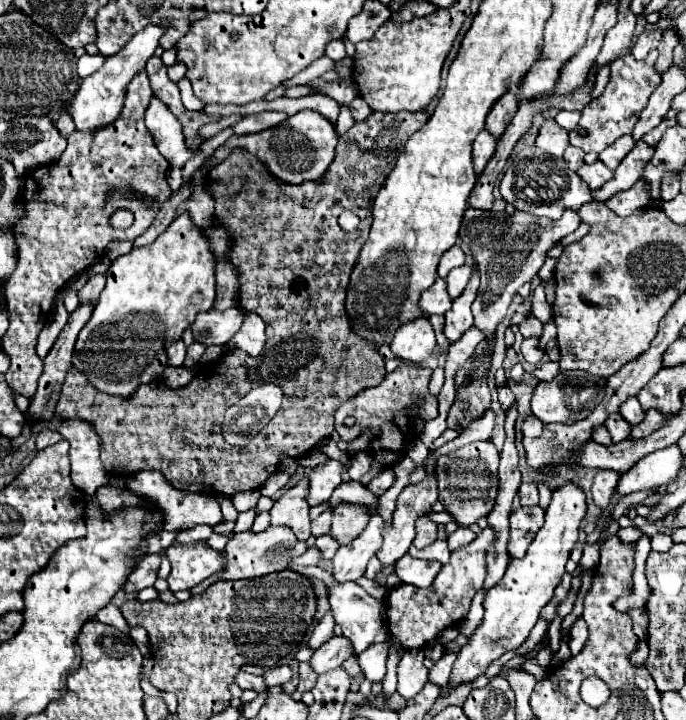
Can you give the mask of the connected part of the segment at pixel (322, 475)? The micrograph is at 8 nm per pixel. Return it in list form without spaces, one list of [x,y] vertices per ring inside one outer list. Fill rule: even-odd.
[[[348,456],[348,462],[336,462],[336,460],[326,460],[322,464],[318,464],[312,474],[308,476],[310,480],[310,492],[308,492],[308,502],[310,506],[316,506],[324,500],[328,500],[334,492],[334,488],[342,482],[342,474],[350,470],[354,456]]]

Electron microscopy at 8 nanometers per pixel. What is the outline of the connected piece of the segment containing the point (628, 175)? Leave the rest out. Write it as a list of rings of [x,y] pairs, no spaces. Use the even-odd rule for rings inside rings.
[[[640,140],[620,162],[618,170],[614,170],[614,178],[610,182],[606,182],[606,186],[602,186],[600,190],[594,192],[594,200],[604,202],[608,198],[612,198],[616,192],[632,188],[632,184],[642,176],[646,164],[652,160],[654,152],[656,152],[656,146],[650,146],[644,140]]]

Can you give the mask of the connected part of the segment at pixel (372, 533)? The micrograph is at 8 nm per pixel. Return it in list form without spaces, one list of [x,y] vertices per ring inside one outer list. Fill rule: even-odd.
[[[374,514],[360,536],[356,536],[350,544],[338,548],[336,556],[332,558],[334,562],[332,574],[338,582],[350,582],[364,576],[368,560],[382,546],[382,530],[384,530],[384,520],[382,516]]]

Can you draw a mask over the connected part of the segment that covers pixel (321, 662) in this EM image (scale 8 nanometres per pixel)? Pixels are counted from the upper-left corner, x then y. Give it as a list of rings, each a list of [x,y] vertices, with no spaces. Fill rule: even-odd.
[[[334,636],[314,652],[310,666],[314,668],[314,672],[324,674],[328,670],[342,666],[342,662],[348,660],[350,656],[354,656],[354,648],[350,646],[350,640],[346,636]]]

